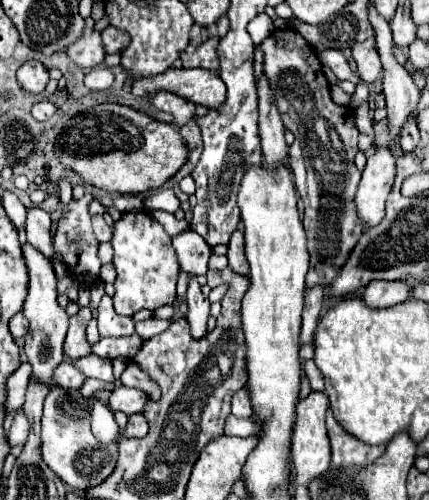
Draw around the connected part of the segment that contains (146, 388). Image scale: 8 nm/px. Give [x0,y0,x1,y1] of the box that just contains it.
[121,362,161,400]

